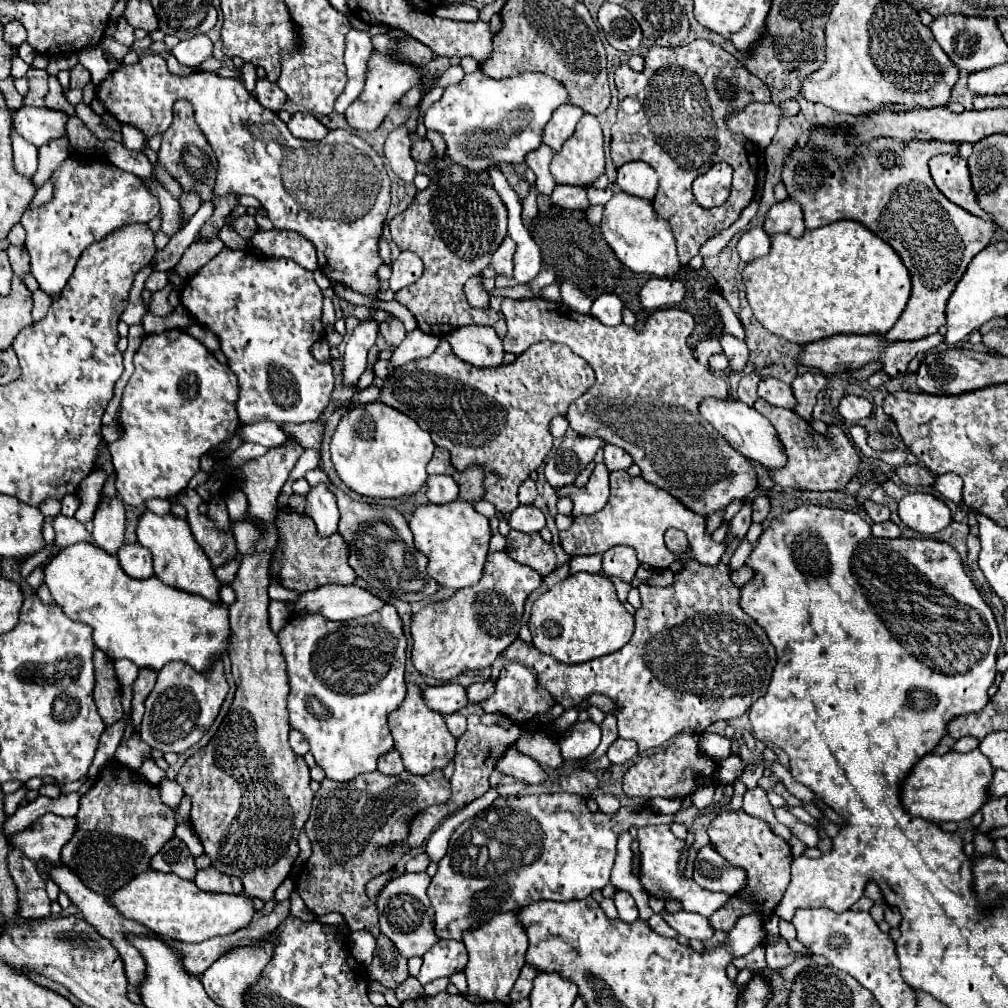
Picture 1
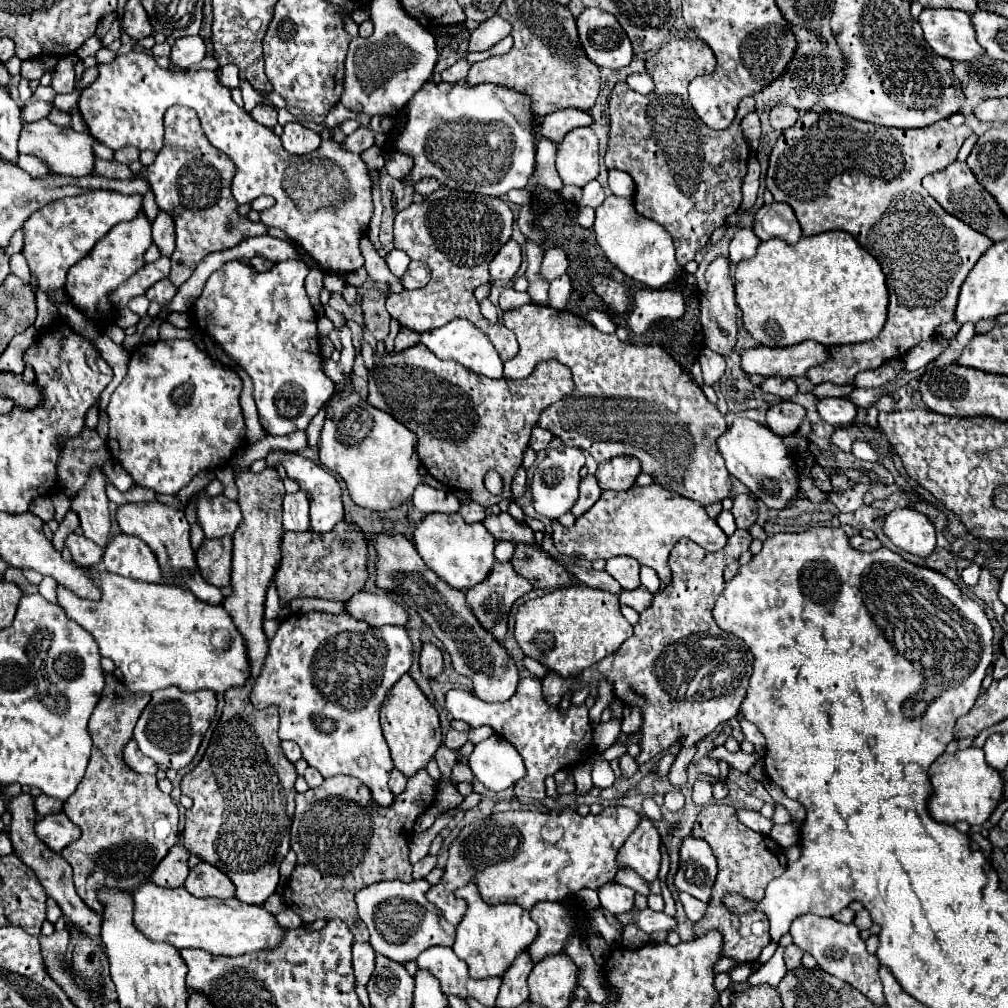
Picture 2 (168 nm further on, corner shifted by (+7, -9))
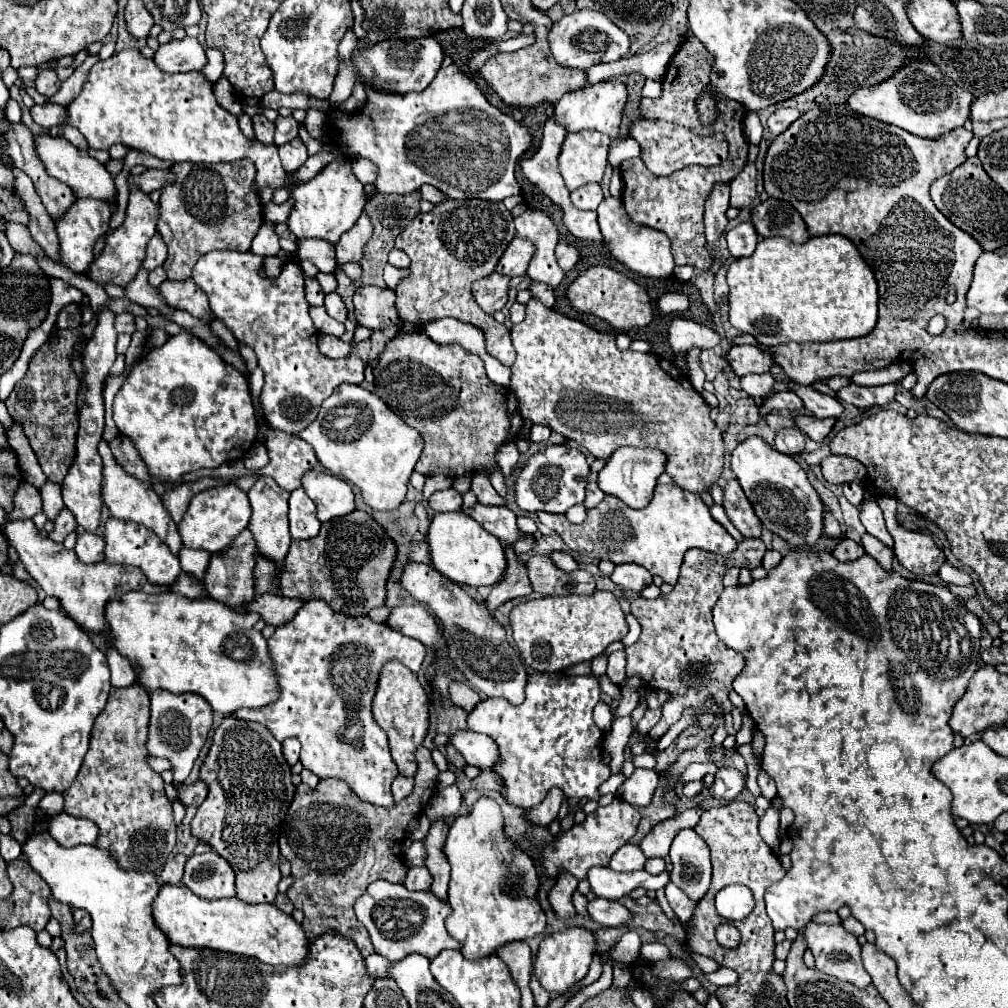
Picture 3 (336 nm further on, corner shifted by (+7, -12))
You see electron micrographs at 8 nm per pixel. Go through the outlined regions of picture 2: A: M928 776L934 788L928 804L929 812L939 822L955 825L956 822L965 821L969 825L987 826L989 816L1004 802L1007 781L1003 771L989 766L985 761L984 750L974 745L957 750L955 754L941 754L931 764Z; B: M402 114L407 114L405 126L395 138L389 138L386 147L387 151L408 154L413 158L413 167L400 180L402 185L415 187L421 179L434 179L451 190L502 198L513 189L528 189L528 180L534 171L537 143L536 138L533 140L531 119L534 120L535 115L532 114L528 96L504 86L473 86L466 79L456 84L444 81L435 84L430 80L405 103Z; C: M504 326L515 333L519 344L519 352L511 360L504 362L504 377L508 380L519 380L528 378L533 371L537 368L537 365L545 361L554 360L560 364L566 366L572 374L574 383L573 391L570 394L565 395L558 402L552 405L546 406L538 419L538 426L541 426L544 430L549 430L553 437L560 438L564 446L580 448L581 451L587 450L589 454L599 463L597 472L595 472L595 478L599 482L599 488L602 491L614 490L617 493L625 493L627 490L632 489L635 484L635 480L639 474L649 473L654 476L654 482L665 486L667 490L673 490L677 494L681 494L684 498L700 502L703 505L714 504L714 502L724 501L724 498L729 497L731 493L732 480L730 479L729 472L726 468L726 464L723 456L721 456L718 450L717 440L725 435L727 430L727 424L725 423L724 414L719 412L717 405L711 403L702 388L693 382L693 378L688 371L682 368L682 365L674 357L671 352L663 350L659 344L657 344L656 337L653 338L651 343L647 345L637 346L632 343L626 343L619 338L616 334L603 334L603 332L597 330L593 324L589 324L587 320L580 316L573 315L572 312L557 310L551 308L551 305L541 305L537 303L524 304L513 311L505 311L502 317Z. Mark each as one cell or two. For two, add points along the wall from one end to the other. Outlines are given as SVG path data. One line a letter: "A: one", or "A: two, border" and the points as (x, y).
A: one
B: one
C: two, border (599, 463), (616, 455), (632, 454), (640, 462), (642, 471)

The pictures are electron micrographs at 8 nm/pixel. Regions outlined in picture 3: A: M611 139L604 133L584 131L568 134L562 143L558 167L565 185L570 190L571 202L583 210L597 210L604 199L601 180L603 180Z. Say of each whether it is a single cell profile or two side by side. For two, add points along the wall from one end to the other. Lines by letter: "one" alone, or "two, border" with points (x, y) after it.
A: two, border (599, 182), (589, 182), (570, 192)

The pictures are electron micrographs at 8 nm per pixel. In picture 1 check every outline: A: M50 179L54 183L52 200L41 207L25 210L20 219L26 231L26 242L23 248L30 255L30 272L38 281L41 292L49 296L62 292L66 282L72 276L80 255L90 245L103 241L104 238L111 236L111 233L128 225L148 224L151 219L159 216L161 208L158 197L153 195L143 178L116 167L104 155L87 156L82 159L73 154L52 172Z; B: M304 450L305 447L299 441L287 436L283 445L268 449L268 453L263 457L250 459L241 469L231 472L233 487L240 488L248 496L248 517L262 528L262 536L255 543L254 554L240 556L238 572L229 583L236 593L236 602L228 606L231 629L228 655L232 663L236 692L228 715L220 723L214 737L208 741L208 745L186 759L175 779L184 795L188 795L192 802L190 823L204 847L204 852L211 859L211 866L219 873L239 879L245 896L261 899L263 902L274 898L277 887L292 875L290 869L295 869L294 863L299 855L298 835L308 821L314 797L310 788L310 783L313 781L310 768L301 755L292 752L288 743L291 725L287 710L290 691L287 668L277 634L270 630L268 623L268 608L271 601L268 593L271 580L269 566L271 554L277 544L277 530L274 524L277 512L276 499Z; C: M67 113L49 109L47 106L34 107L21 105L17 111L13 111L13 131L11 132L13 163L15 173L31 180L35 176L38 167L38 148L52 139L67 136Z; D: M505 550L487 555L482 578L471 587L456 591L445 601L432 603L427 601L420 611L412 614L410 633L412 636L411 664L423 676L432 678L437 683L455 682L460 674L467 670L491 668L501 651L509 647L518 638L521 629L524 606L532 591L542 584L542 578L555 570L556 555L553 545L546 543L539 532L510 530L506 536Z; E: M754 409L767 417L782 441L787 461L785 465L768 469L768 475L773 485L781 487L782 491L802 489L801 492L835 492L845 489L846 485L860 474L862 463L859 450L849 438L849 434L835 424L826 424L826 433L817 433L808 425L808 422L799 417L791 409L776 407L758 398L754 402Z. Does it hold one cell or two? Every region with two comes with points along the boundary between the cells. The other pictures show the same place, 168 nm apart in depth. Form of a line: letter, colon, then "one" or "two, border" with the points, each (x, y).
A: one
B: one
C: two, border (13, 130), (16, 130), (37, 148)
D: two, border (504, 550), (516, 561), (533, 568), (542, 577)
E: one

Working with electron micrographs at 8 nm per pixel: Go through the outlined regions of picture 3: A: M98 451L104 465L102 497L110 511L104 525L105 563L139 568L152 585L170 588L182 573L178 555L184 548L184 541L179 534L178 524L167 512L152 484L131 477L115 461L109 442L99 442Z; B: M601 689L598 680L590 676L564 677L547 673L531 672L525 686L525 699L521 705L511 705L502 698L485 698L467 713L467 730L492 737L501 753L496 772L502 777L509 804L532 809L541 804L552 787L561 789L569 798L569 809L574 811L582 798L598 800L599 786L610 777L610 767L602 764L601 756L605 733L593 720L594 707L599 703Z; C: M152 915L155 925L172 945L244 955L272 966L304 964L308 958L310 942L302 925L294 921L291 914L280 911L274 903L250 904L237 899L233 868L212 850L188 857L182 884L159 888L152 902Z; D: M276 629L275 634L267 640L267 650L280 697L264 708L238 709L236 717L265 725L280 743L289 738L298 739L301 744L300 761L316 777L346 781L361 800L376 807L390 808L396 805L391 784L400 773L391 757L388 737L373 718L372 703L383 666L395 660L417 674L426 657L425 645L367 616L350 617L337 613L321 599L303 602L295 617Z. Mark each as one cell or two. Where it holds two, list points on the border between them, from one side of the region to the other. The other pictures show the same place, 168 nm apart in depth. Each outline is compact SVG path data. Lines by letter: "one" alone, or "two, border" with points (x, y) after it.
A: two, border (110, 516), (121, 520), (131, 520), (146, 526), (177, 556)
B: one
C: two, border (181, 884), (184, 884), (200, 898), (214, 899), (236, 896)
D: one

